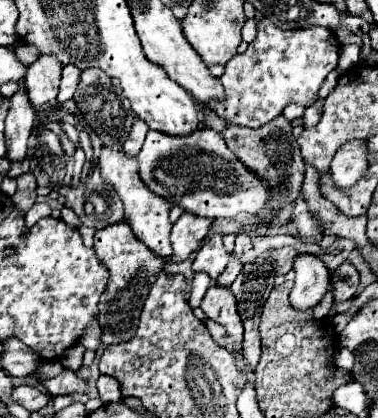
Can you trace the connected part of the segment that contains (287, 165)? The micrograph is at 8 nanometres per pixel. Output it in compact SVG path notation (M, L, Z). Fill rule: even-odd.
M284 115L276 117L274 121L258 127L258 129L246 129L246 127L228 123L228 129L224 131L224 141L230 147L234 147L234 153L242 161L242 165L246 165L246 169L258 173L258 177L262 177L262 181L266 181L270 185L270 193L274 193L274 201L270 201L270 205L274 205L274 209L278 209L278 217L274 217L274 221L266 221L266 217L254 217L252 227L288 225L290 223L290 205L294 205L294 201L300 197L304 171L306 171L306 163L300 155L300 147L292 135L292 123Z

